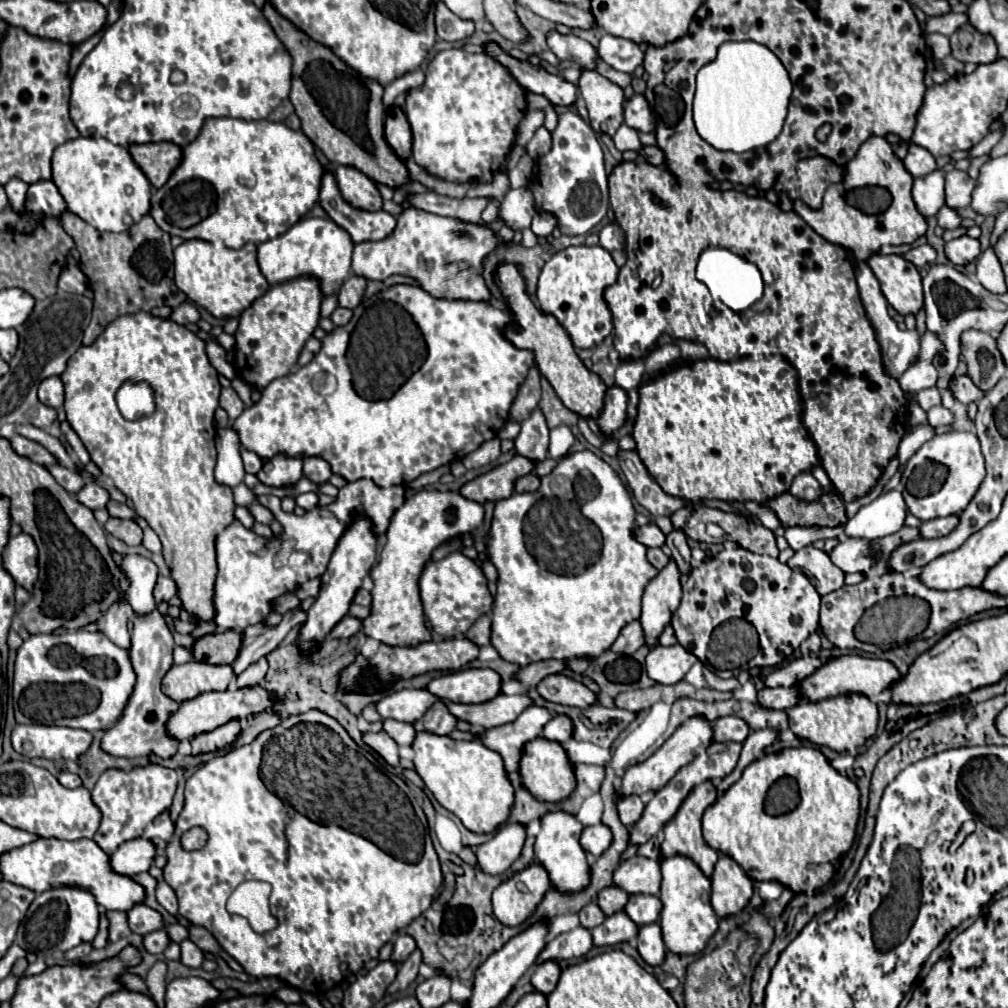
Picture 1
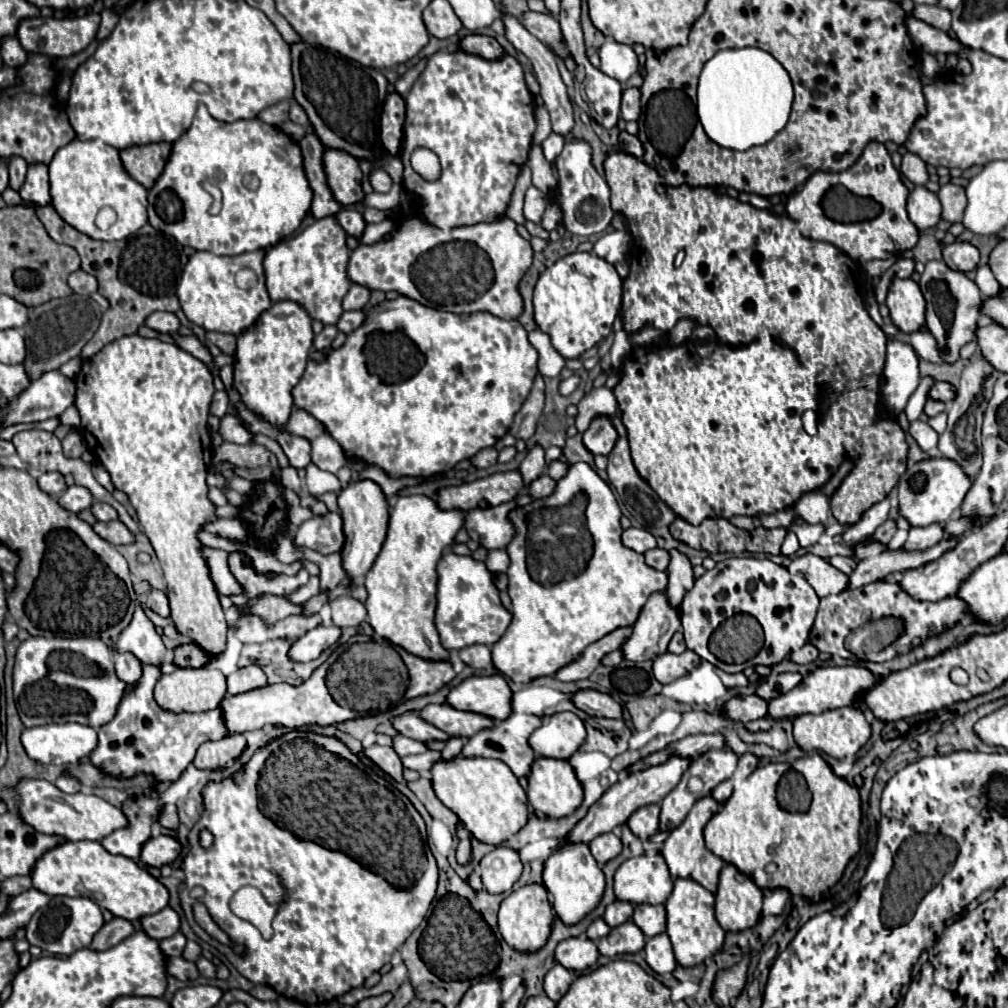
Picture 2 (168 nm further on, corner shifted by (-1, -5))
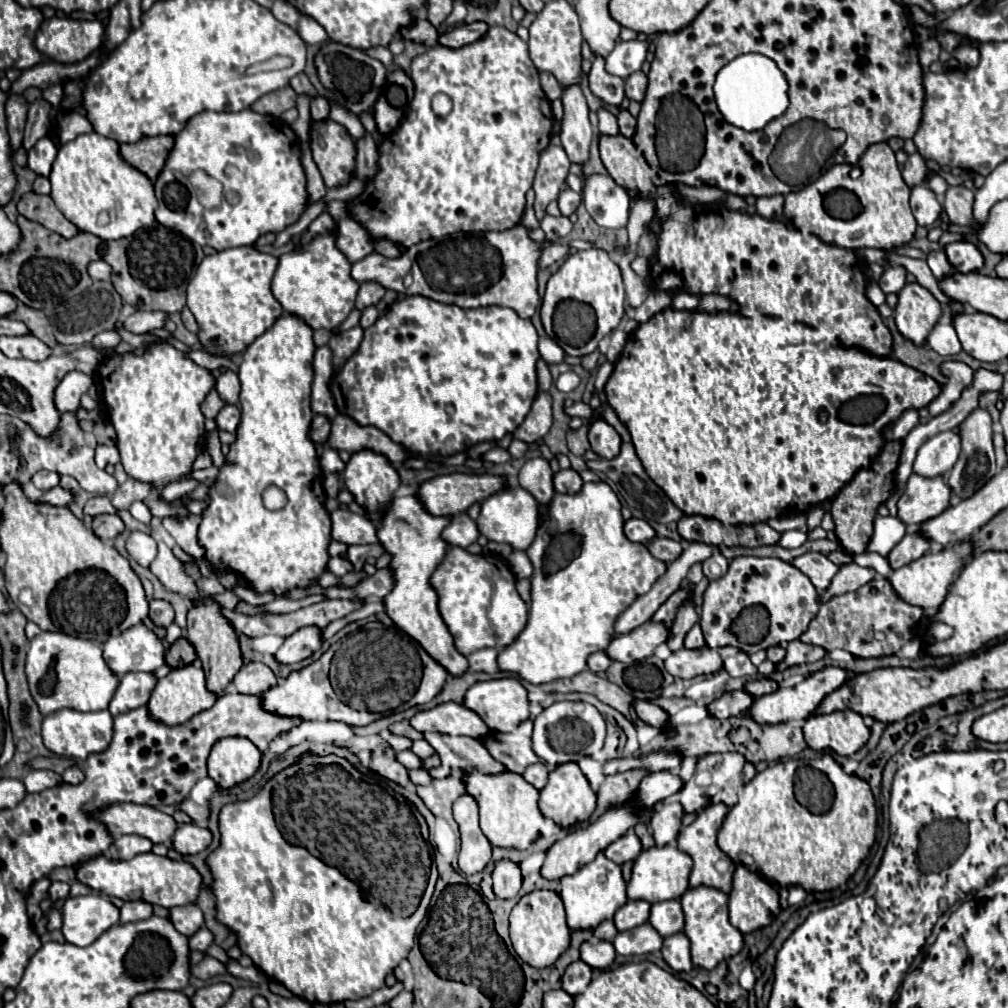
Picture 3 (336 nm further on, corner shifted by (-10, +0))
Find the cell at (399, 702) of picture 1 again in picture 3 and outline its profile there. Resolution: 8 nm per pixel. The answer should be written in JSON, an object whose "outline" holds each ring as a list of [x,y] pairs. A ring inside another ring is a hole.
{"outline":[[[428,732],[424,738],[432,744],[436,754],[440,756],[442,766],[450,768],[450,772],[478,772],[478,774],[504,774],[506,766],[490,756],[490,752],[482,746],[480,740],[468,736],[446,736]]]}

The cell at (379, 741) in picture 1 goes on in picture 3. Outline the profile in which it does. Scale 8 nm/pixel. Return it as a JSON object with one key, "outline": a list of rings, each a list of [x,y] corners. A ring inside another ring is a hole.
{"outline":[[[380,754],[380,756],[372,756],[370,760],[370,770],[374,770],[376,774],[380,774],[382,778],[386,780],[392,780],[400,786],[406,786],[408,784],[408,772],[402,764],[396,762],[394,756],[386,756],[386,754]]]}

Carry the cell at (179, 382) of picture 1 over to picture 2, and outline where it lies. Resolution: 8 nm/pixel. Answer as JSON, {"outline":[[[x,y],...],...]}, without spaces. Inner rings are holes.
{"outline":[[[125,335],[105,345],[93,357],[85,359],[79,375],[75,377],[77,395],[75,407],[81,415],[79,433],[89,445],[89,453],[111,475],[113,487],[129,497],[135,507],[139,523],[147,533],[155,555],[163,567],[167,579],[167,595],[171,605],[171,619],[177,631],[197,643],[209,655],[219,655],[225,649],[227,623],[219,603],[215,583],[207,559],[203,555],[203,543],[197,533],[207,523],[217,521],[215,505],[209,499],[207,467],[211,463],[213,443],[207,429],[209,403],[213,401],[213,375],[207,365],[177,347],[161,339],[147,339],[141,335]]]}

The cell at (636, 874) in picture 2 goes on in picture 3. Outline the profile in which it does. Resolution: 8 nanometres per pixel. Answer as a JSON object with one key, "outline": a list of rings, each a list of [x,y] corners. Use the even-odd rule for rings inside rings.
{"outline":[[[668,844],[664,848],[648,848],[636,860],[632,868],[632,878],[628,882],[628,898],[630,900],[646,900],[650,904],[664,900],[678,900],[688,890],[692,862],[686,852],[680,852],[676,846]]]}

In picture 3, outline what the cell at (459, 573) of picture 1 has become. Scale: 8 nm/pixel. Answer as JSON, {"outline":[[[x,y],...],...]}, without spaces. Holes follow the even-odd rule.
{"outline":[[[450,546],[444,560],[430,576],[430,586],[438,594],[438,612],[444,618],[460,654],[468,656],[480,648],[502,650],[510,646],[524,630],[528,606],[514,586],[514,574],[500,558],[492,554],[470,554],[464,548]]]}

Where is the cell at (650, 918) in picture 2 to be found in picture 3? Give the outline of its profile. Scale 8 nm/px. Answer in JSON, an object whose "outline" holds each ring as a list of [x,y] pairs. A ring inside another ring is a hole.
{"outline":[[[666,900],[666,902],[652,904],[650,924],[664,938],[670,934],[682,932],[684,930],[684,914],[682,914],[680,902],[678,900]]]}

